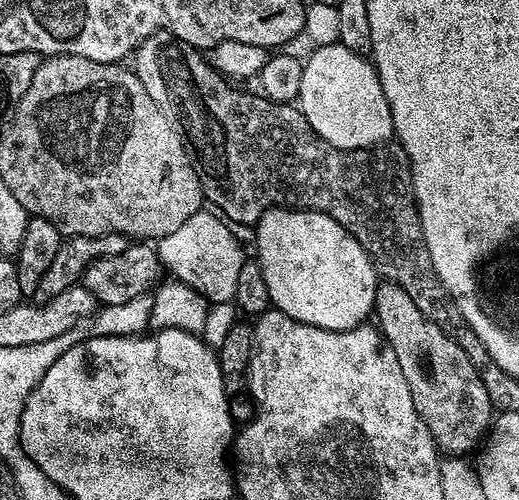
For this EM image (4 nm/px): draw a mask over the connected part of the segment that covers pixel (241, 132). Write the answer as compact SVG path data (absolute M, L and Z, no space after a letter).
M180 43L179 48L169 48L165 52L165 74L167 78L163 78L163 82L167 98L177 98L177 106L173 108L183 112L185 126L193 140L186 144L187 155L191 157L206 203L212 209L218 210L235 226L258 224L269 208L323 212L363 247L371 265L384 281L401 286L413 302L419 300L415 292L427 292L427 288L435 284L439 300L450 300L447 308L459 312L441 278L437 278L437 270L433 270L433 258L429 258L419 221L419 207L415 204L415 191L411 189L411 173L402 159L390 160L388 149L383 146L358 152L334 148L314 132L303 117L303 111L294 103L276 104L259 94L250 96L247 92L238 92L234 83L228 82L211 67L200 49L188 44Z

